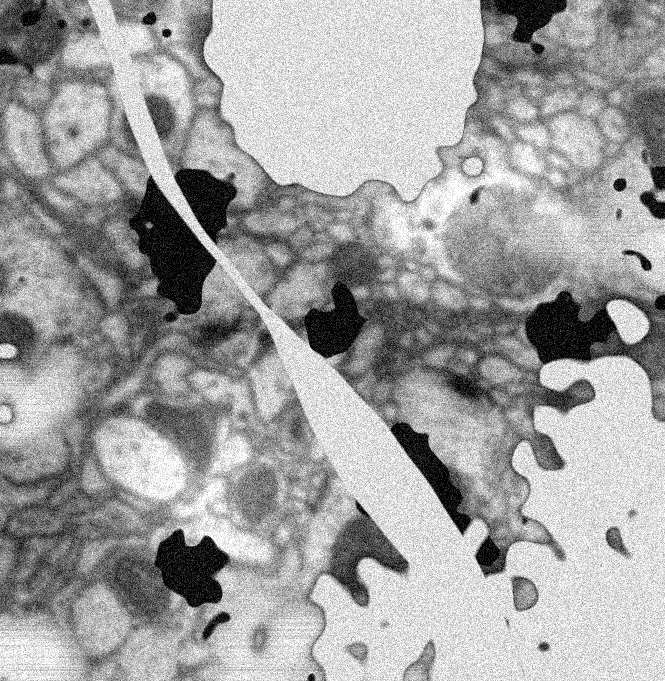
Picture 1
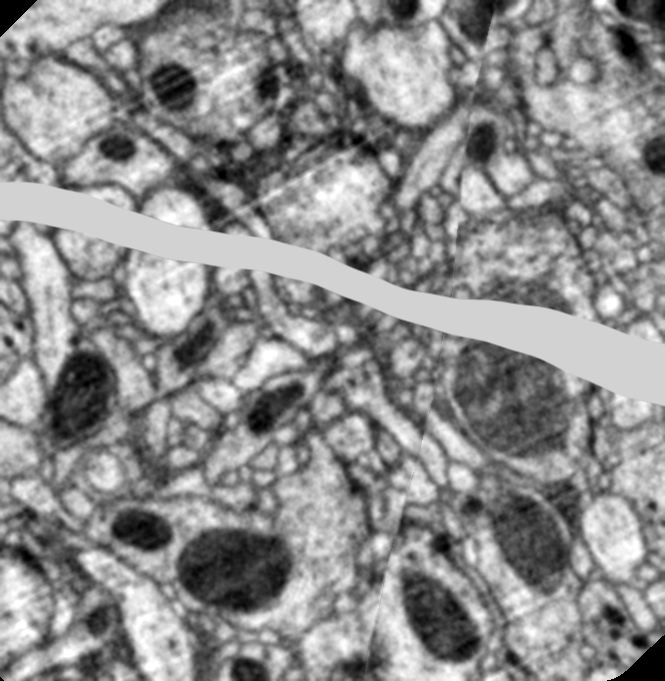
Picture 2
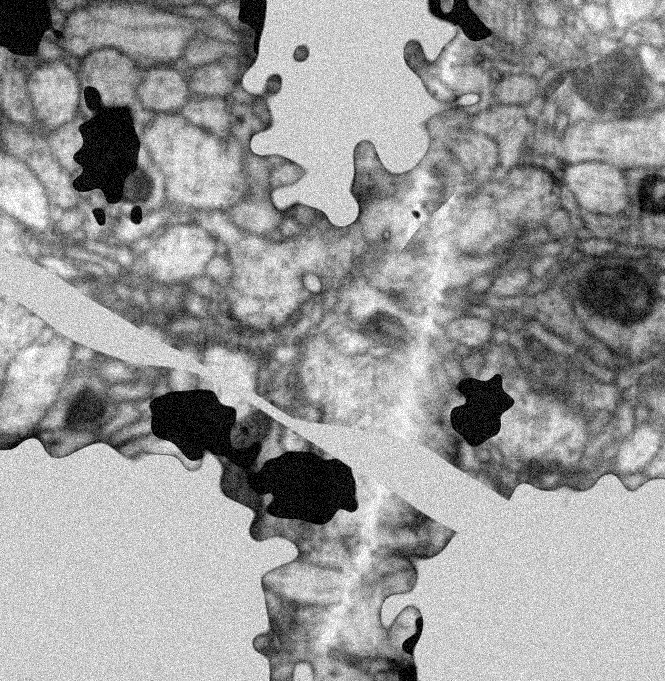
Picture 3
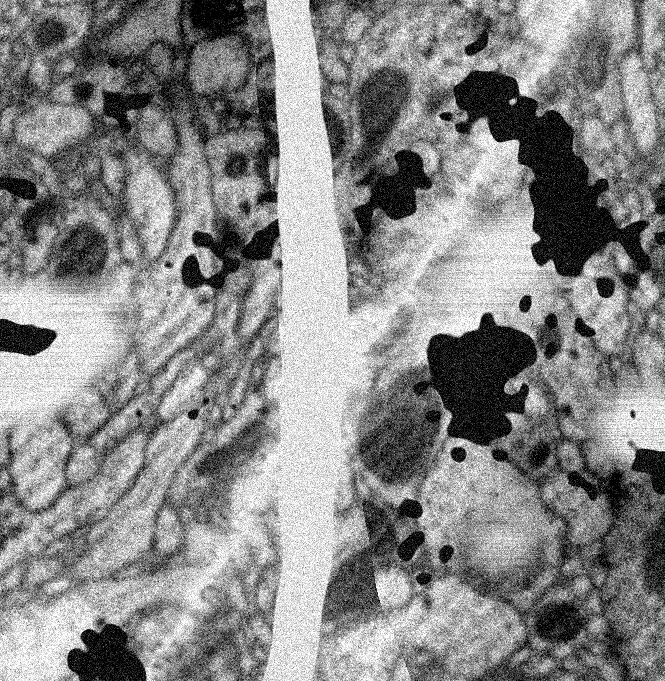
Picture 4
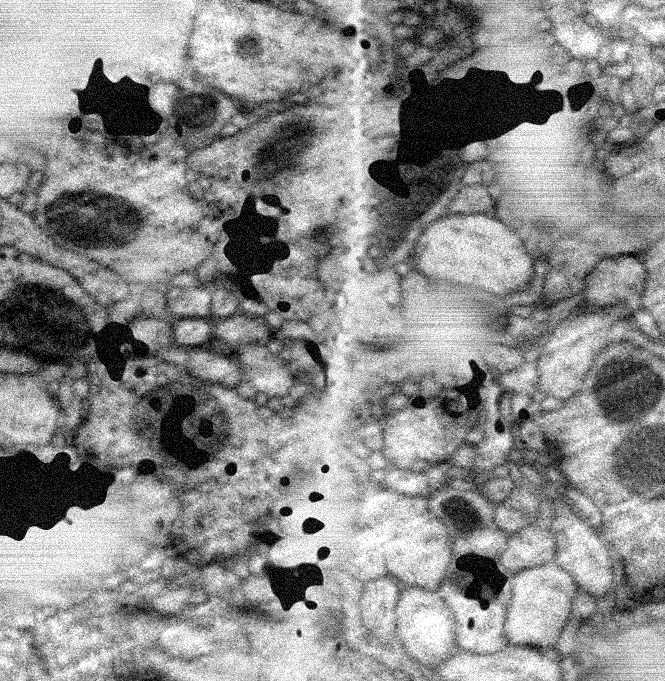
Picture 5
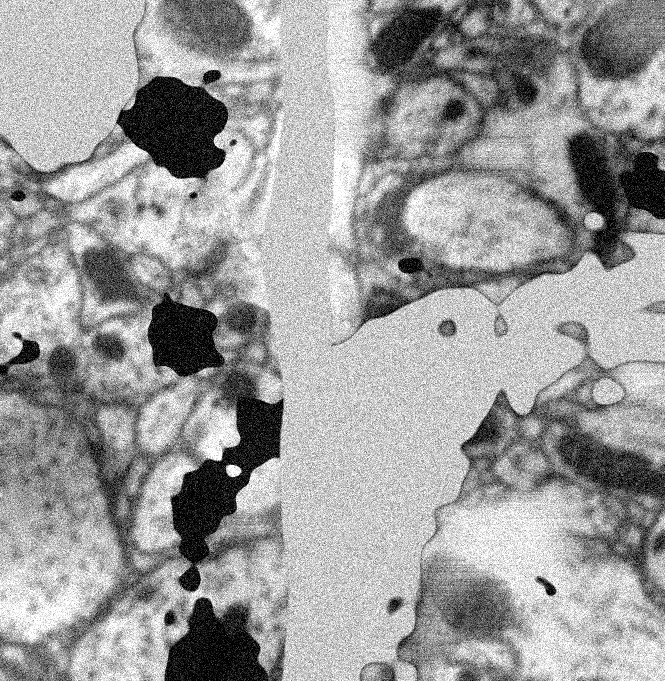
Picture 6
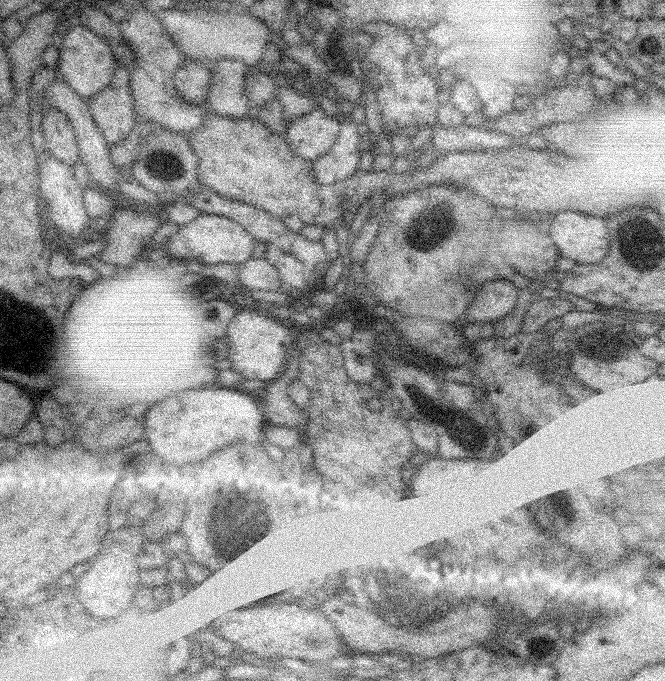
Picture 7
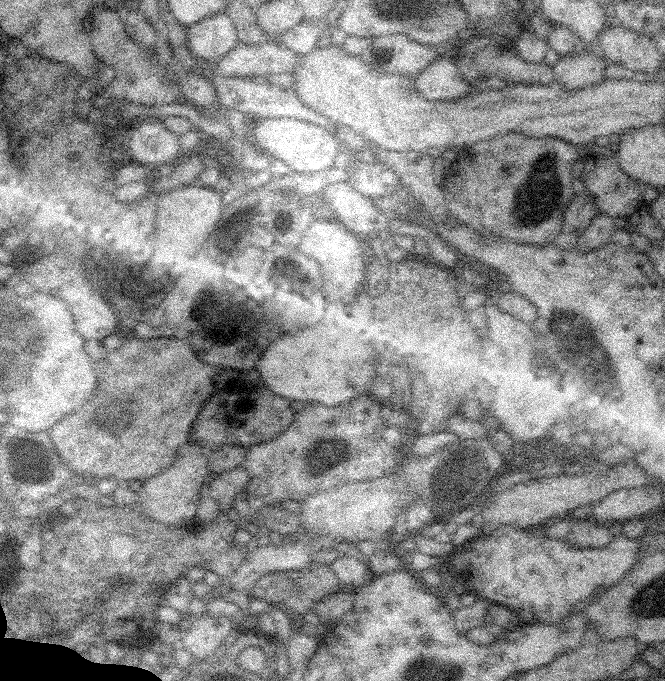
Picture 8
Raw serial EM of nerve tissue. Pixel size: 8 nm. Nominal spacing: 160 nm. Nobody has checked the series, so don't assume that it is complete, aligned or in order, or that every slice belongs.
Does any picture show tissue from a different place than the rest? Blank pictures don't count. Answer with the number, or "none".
6

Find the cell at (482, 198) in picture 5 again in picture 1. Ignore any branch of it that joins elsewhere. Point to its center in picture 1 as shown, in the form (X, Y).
(237, 450)

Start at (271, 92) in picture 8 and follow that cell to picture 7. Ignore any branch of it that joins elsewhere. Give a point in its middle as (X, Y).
(303, 265)

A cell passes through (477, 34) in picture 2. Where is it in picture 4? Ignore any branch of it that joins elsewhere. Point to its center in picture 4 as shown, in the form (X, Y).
(86, 411)

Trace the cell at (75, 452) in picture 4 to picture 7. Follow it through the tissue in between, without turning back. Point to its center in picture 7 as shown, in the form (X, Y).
(114, 111)

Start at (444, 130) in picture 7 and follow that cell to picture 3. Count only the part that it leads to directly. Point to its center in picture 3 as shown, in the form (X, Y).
(500, 125)

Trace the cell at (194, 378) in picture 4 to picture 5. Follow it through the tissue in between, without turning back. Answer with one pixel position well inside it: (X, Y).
(428, 432)

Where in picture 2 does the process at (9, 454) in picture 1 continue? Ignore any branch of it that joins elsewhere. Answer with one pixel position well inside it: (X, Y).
(91, 250)

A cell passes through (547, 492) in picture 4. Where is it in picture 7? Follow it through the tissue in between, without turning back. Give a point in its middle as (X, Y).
(111, 586)

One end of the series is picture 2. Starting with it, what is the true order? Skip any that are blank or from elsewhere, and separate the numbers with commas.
2, 1, 5, 3, 7, 8, 4

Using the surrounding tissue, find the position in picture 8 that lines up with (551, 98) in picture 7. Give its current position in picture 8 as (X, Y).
(638, 37)

